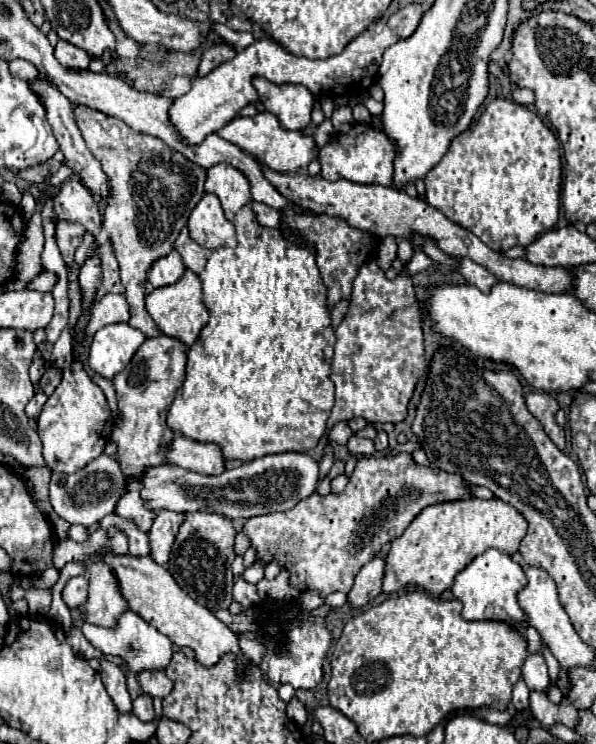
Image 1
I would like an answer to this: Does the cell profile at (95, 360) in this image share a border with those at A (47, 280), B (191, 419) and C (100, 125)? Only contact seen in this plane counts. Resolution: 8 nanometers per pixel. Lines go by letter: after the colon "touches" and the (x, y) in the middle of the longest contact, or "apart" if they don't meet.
A: apart
B: apart
C: touches (138, 329)

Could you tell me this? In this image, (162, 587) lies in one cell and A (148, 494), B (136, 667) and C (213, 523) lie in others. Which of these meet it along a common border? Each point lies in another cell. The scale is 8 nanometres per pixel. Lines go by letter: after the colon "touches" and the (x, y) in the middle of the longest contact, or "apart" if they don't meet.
A: apart
B: touches (153, 626)
C: touches (185, 590)

